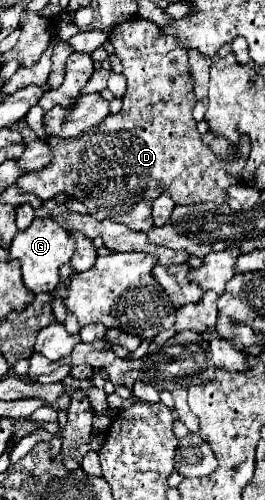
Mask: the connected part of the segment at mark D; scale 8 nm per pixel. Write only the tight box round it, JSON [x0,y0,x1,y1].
[18,17,242,233]

